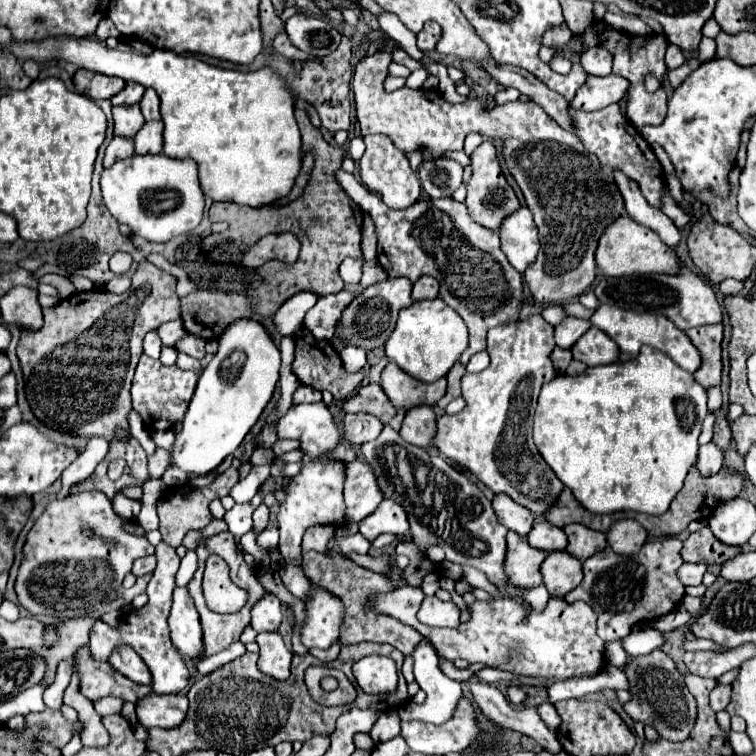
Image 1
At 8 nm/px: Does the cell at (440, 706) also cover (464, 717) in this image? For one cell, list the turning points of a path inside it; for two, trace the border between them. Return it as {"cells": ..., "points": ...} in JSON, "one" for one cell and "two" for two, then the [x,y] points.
{"cells":"two","points":[[402,722],[420,721],[442,725],[453,718],[463,696]]}

